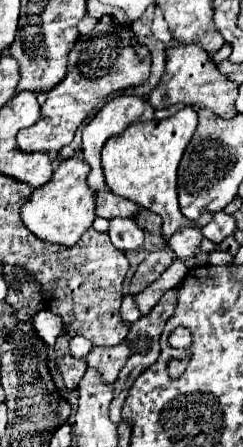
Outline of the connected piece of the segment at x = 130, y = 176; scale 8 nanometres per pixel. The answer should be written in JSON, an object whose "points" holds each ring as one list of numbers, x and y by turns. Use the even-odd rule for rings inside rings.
{"points":[[183,108,165,120,131,124,125,132,107,140,103,146,103,172,107,188,163,218,163,234,169,238,177,228,191,222,181,214,177,202,177,166,197,128,197,112]]}

